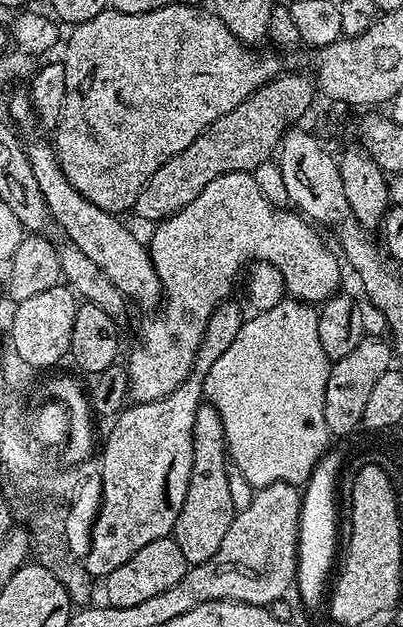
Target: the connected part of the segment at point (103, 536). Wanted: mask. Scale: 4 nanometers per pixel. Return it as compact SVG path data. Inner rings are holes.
M190 377L175 388L171 394L162 399L155 401L147 401L146 403L133 403L126 406L112 420L113 428L109 431L109 436L105 439L105 452L99 455L102 467L102 505L101 511L98 513L97 520L94 523L93 536L91 537L90 552L83 558L83 567L93 577L104 577L110 575L115 569L119 569L119 565L123 565L123 561L135 557L135 553L139 553L139 549L143 549L143 545L151 545L151 541L159 541L160 539L172 536L173 526L179 517L179 509L183 509L183 501L187 497L187 485L191 481L191 465L193 464L193 430L195 429L195 417L197 410L201 408L203 402L203 383L200 378Z

